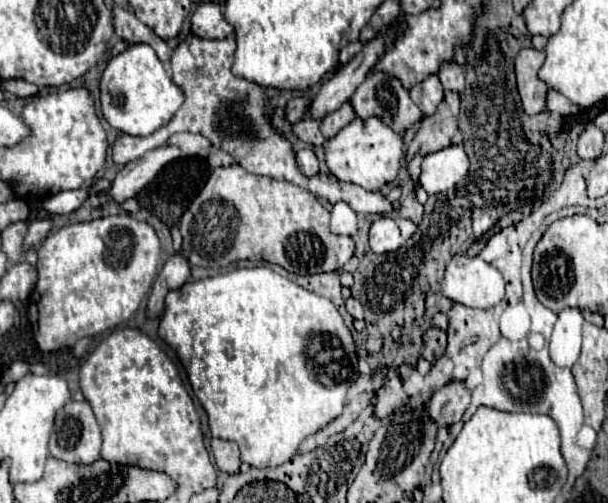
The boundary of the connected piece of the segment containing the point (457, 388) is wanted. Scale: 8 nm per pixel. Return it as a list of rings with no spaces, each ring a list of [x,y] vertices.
[[[451,380],[431,396],[427,410],[431,418],[439,422],[439,426],[451,426],[453,422],[461,420],[469,402],[471,402],[471,394],[465,382]]]

